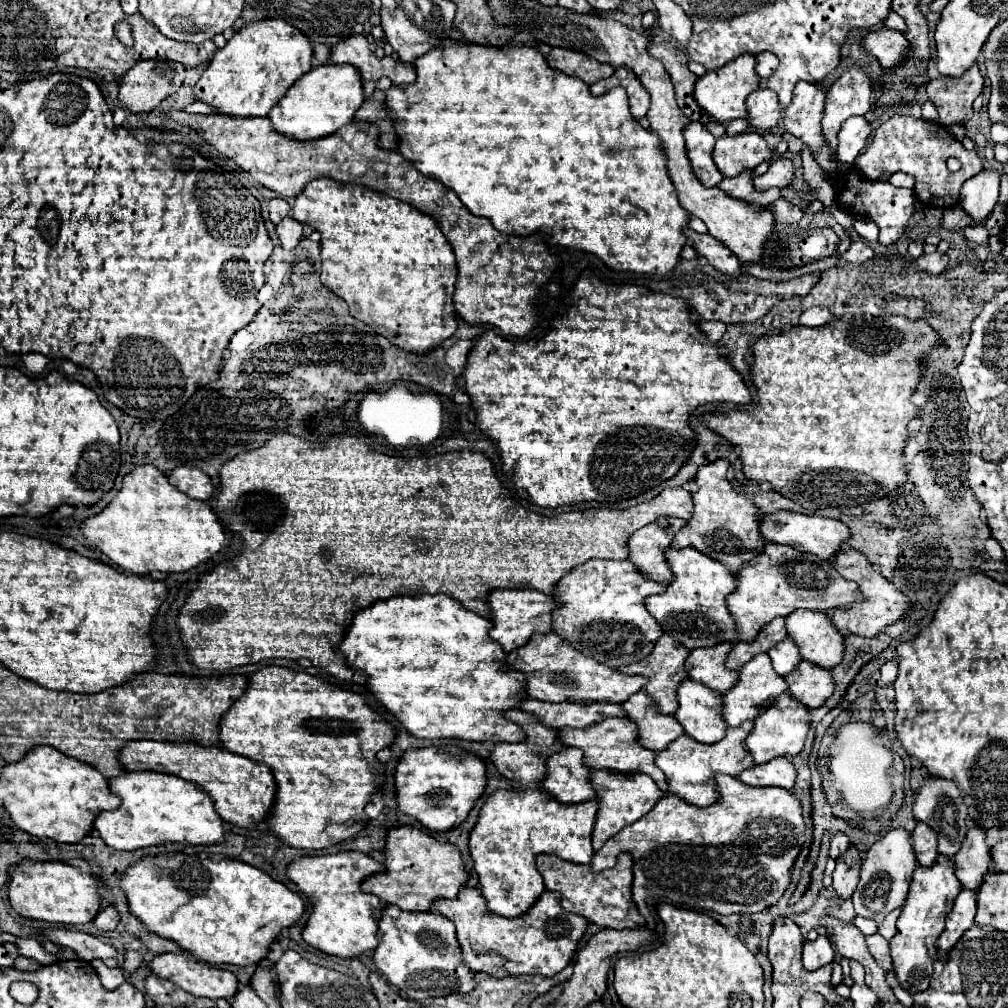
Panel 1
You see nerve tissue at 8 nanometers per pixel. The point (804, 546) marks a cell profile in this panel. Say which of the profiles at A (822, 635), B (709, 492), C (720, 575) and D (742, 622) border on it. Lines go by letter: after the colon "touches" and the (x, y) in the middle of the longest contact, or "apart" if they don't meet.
A: apart
B: touches (760, 530)
C: apart
D: touches (799, 551)

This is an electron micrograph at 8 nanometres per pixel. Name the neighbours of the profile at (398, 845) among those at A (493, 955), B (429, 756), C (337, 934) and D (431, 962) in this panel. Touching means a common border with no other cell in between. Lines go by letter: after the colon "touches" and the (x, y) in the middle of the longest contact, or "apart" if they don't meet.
A: touches (448, 898)
B: touches (425, 829)
C: touches (371, 893)
D: touches (409, 910)

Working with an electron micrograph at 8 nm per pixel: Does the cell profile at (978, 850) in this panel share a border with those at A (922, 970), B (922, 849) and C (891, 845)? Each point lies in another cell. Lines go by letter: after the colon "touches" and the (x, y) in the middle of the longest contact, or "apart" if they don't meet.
A: touches (955, 875)
B: apart
C: apart

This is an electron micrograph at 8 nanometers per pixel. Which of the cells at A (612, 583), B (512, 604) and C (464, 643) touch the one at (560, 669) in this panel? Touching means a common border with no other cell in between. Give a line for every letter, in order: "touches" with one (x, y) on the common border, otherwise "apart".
A: touches (582, 651)
B: touches (530, 640)
C: touches (520, 671)

